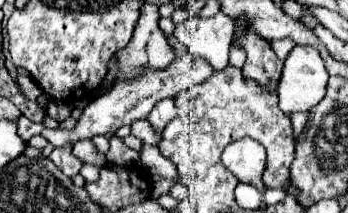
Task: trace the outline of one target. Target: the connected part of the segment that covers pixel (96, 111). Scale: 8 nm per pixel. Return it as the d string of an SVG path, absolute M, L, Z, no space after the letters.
M184 55L182 59L176 59L172 63L172 67L166 67L164 71L152 71L148 75L140 75L140 79L124 79L124 81L116 83L112 87L112 91L108 91L100 97L94 97L82 111L82 117L76 121L74 129L48 129L42 123L32 123L30 119L24 119L24 117L18 119L18 129L22 133L24 143L28 143L30 137L34 137L34 135L42 135L54 147L62 147L66 143L76 143L82 139L92 139L96 135L114 135L120 127L132 125L138 119L146 119L158 101L162 101L166 97L174 97L178 91L188 89L196 83L202 83L210 75L212 75L210 63L206 63L204 59L194 57L194 55Z

